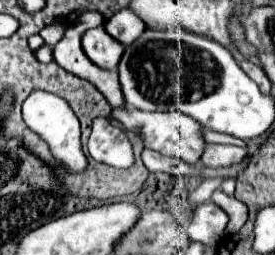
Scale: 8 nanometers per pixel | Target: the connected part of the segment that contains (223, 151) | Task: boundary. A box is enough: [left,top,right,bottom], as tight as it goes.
[203,143,247,167]

